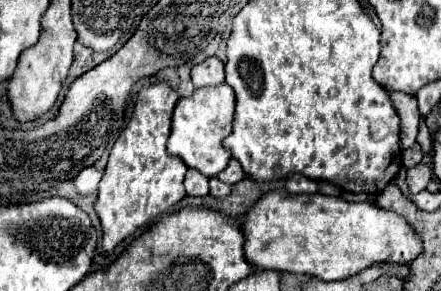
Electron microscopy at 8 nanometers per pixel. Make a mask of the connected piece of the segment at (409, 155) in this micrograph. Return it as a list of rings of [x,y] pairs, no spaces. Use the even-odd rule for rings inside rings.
[[[416,142],[411,148],[403,151],[402,153],[403,165],[406,168],[411,168],[419,164],[423,157],[424,157],[424,154],[421,150],[421,147]]]

